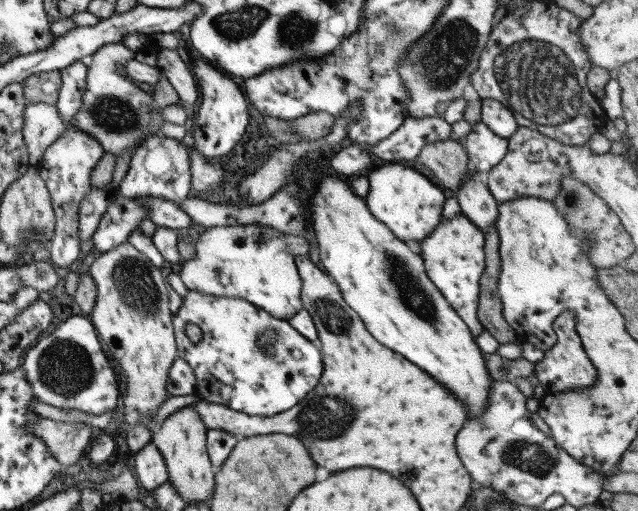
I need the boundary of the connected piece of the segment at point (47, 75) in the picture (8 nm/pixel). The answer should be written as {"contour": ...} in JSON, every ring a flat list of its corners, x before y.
{"contour":[[58,71,38,72,27,76,21,83,27,103,47,103,53,105,58,97,61,80]]}

